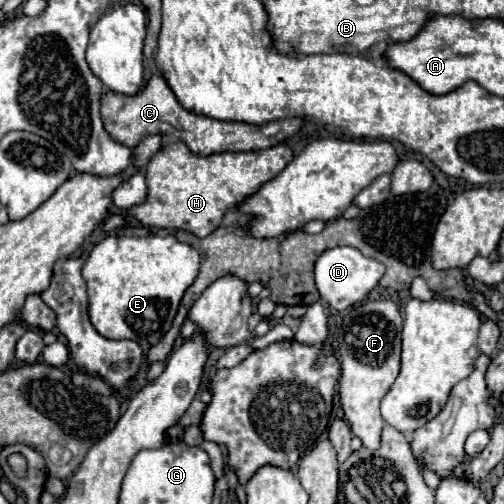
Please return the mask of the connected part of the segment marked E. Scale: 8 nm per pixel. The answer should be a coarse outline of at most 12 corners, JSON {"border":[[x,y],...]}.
{"border":[[108,236],[82,268],[90,322],[144,350],[198,276],[174,236]]}

